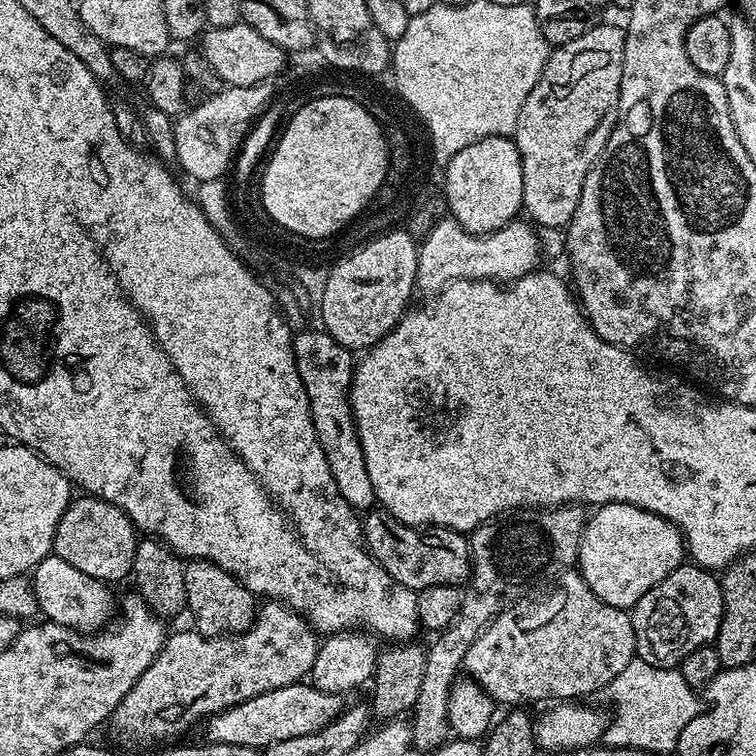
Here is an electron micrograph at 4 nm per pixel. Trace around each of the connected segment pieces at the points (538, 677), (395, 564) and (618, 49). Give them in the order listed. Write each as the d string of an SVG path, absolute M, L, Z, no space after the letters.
M569 571L552 587L556 586L557 588L550 589L545 596L540 596L537 600L525 598L498 613L466 654L463 671L475 680L480 689L497 705L528 706L524 704L530 703L531 700L572 702L577 698L588 698L584 696L590 695L591 692L599 693L607 687L636 656L632 617L625 609L602 602L602 598L598 598L598 594L590 590L579 571Z
M372 510L363 517L364 545L368 547L369 554L384 567L386 574L394 578L396 583L413 590L429 588L430 586L454 586L460 588L467 585L468 577L472 574L472 550L470 544L460 544L460 539L465 535L462 532L451 530L433 531L433 536L427 536L427 531L419 527L404 524L394 518L389 512Z
M593 23L582 35L578 38L574 38L574 42L566 42L565 44L553 47L548 61L546 62L546 66L542 70L542 74L534 86L534 90L530 90L530 94L522 106L522 114L518 114L514 139L516 142L516 149L520 152L520 161L522 162L523 211L525 213L529 212L529 214L533 216L531 219L535 221L541 229L543 229L542 227L560 228L560 230L567 229L569 222L572 221L574 210L578 206L578 198L582 198L582 186L584 185L586 174L602 154L602 150L606 146L606 142L614 130L616 119L620 113L620 83L622 82L622 62L624 61L624 34L625 29L621 27L621 25L619 28L616 24Z

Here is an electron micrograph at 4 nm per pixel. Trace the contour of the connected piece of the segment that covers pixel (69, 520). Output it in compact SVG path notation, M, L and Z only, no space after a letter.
M80 494L68 505L58 522L58 530L54 534L52 552L62 562L70 562L74 570L82 570L95 580L113 582L129 575L132 571L138 533L132 519L118 506L97 496Z

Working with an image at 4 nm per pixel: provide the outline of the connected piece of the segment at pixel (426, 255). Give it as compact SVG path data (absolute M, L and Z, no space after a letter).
M445 218L438 221L434 230L430 230L430 234L424 237L424 245L416 254L418 258L416 288L428 292L424 294L435 294L442 291L453 280L514 282L526 274L537 271L539 264L536 263L540 260L540 240L536 237L537 229L531 223L528 223L529 225L520 223L513 222L493 232L487 232L484 236L476 236L472 232L467 232L457 220Z

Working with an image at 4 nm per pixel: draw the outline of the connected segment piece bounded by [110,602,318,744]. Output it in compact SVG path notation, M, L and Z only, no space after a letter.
M264 602L259 605L256 618L245 632L235 636L207 637L195 630L176 632L165 639L162 650L146 666L142 678L130 686L130 694L118 702L110 717L110 725L128 744L156 744L159 740L172 742L187 728L218 712L225 712L244 700L254 698L282 686L299 684L311 673L318 647L318 633L301 619L296 611L284 604Z

